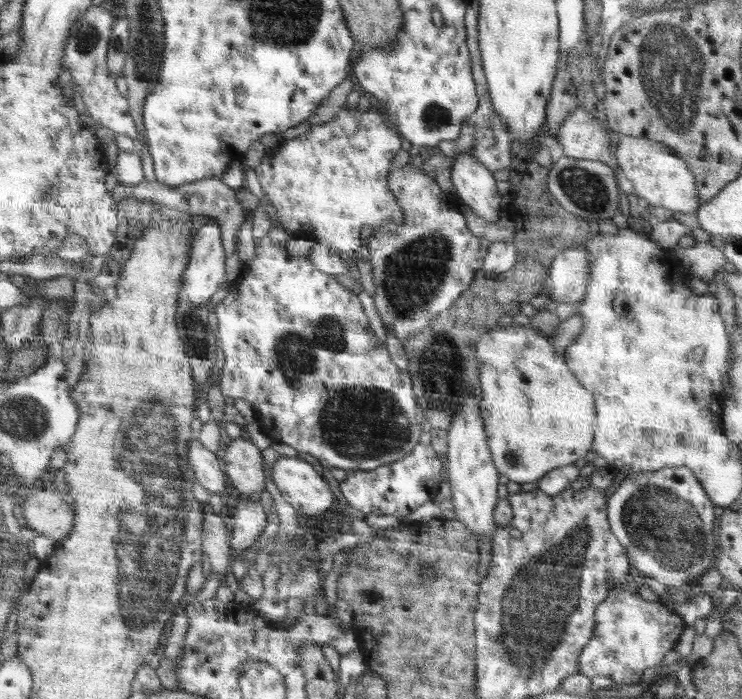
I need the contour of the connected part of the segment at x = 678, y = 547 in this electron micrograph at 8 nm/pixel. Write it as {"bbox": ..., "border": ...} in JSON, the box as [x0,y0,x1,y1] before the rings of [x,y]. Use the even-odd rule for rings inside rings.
{"bbox":[608,467,716,586],"border":[[[664,467],[660,471],[651,472],[639,472],[637,475],[626,477],[618,488],[608,498],[608,519],[611,531],[614,536],[620,541],[620,544],[625,548],[626,556],[629,557],[629,564],[633,564],[640,572],[641,576],[652,577],[654,580],[669,586],[692,586],[694,578],[706,574],[706,570],[712,569],[712,560],[714,560],[714,548],[716,548],[716,542],[714,542],[714,512],[712,508],[715,508],[714,502],[710,501],[708,493],[705,491],[704,485],[701,484],[699,477],[688,467]]]}

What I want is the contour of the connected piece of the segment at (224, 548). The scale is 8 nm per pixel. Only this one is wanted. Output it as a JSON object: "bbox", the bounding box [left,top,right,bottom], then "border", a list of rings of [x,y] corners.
{"bbox":[202,511,232,578],"border":[[[210,511],[204,514],[204,532],[202,532],[202,548],[208,556],[207,571],[215,572],[219,578],[226,578],[226,568],[232,560],[230,552],[230,524],[229,519]]]}

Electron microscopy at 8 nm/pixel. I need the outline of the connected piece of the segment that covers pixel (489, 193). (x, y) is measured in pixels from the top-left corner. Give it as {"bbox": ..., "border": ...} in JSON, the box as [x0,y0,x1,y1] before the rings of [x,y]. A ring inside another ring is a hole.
{"bbox":[451,152,503,224],"border":[[[469,152],[460,153],[455,159],[453,158],[451,181],[455,188],[454,194],[458,196],[465,208],[472,209],[476,216],[492,221],[492,224],[499,223],[503,214],[500,212],[500,196],[498,196],[497,182],[494,180],[493,173],[481,162],[478,162],[477,158],[474,158]]]}

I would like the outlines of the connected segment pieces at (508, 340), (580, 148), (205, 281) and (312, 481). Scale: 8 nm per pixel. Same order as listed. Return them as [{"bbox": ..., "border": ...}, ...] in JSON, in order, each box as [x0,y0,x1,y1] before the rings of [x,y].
[{"bbox":[477,326,597,485],"border":[[[499,326],[483,334],[477,342],[477,362],[482,393],[481,415],[493,463],[500,474],[520,485],[537,482],[550,471],[572,465],[588,454],[592,436],[595,436],[594,420],[597,420],[595,396],[574,378],[565,358],[556,352],[547,337],[531,326]]]},{"bbox":[553,108,609,160],"border":[[[576,108],[560,123],[553,149],[556,155],[596,160],[609,150],[608,134],[587,110]]]},{"bbox":[184,218,226,305],"border":[[[198,218],[199,231],[194,239],[189,266],[184,272],[184,296],[191,305],[208,304],[212,296],[226,282],[225,260],[226,252],[221,240],[219,224],[213,218]]]},{"bbox":[268,456,334,516],"border":[[[280,456],[268,467],[271,479],[282,493],[284,501],[296,511],[308,516],[318,516],[334,504],[334,494],[314,468],[296,457]]]}]

